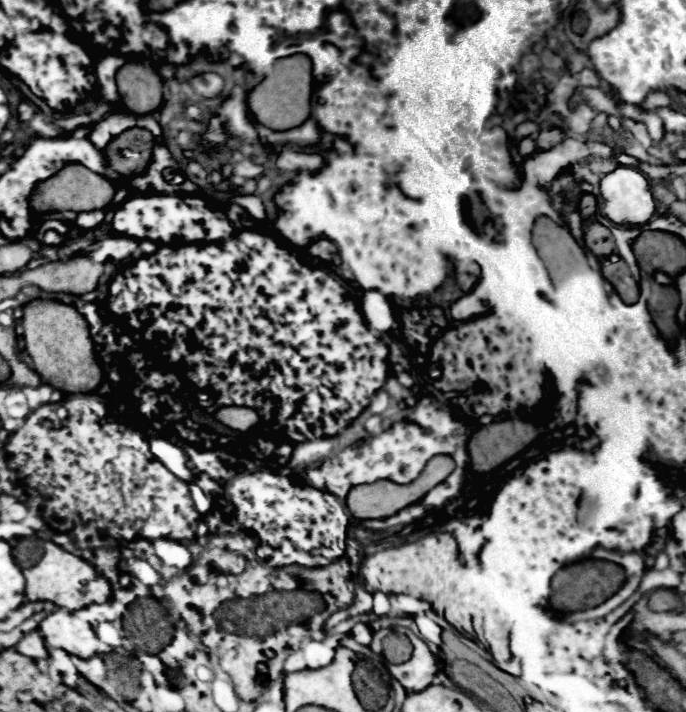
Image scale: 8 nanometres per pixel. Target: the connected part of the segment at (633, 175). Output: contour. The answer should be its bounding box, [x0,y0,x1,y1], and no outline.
[600,165,656,225]

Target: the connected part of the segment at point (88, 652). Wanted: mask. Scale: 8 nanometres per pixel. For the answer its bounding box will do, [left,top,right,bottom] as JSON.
[40,609,98,659]

